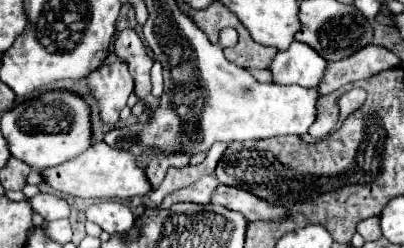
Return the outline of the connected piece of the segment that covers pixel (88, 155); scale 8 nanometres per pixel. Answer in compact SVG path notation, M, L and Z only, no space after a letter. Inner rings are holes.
M105 142L93 144L89 150L85 150L83 154L79 154L73 160L67 160L65 164L41 170L41 176L53 190L59 190L59 192L63 192L67 196L75 196L75 198L127 200L133 196L145 196L151 190L151 186L145 178L145 172L135 164L135 156L131 152L115 150L115 148L107 146Z

